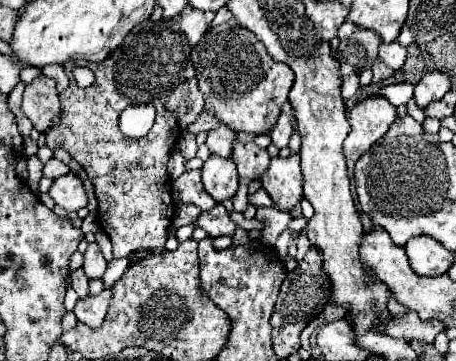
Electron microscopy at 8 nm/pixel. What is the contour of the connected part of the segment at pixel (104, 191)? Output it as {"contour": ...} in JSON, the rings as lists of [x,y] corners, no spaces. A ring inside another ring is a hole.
{"contour":[[[147,19],[145,23],[139,23],[137,27],[133,27],[133,31],[129,31],[129,35],[121,43],[121,47],[117,47],[117,51],[113,51],[113,55],[109,55],[109,59],[105,59],[105,63],[85,65],[83,61],[69,61],[63,65],[67,77],[71,79],[71,85],[61,93],[63,115],[61,115],[59,125],[51,127],[45,133],[47,147],[51,147],[51,149],[65,147],[69,151],[69,155],[89,175],[89,179],[95,187],[97,201],[99,201],[101,229],[109,235],[109,239],[113,243],[113,257],[127,257],[131,251],[141,249],[141,247],[159,249],[159,247],[163,247],[163,243],[169,237],[167,229],[169,229],[171,217],[173,217],[173,199],[171,199],[171,185],[167,185],[169,183],[167,161],[169,161],[169,153],[171,153],[173,145],[177,143],[181,131],[179,131],[175,115],[165,107],[165,101],[169,99],[173,87],[177,87],[185,79],[183,71],[187,67],[189,53],[191,53],[191,45],[187,43],[187,37],[181,33],[177,19],[161,19],[161,21],[155,21],[155,25],[151,19]],[[77,65],[85,65],[95,73],[95,83],[91,87],[81,89],[75,83],[71,71]],[[141,103],[153,105],[157,109],[157,119],[145,137],[129,139],[119,131],[119,115],[129,105],[141,105]]]}

